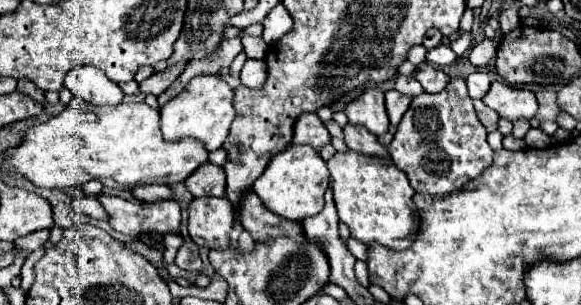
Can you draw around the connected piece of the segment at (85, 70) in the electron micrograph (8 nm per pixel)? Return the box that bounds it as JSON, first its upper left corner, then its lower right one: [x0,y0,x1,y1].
[65,66,125,106]

